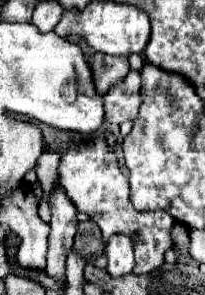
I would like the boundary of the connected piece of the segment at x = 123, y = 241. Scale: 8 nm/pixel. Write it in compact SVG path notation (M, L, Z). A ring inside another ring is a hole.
M112 236L110 244L106 246L106 258L108 258L108 274L110 276L130 274L134 268L132 240L128 236Z

